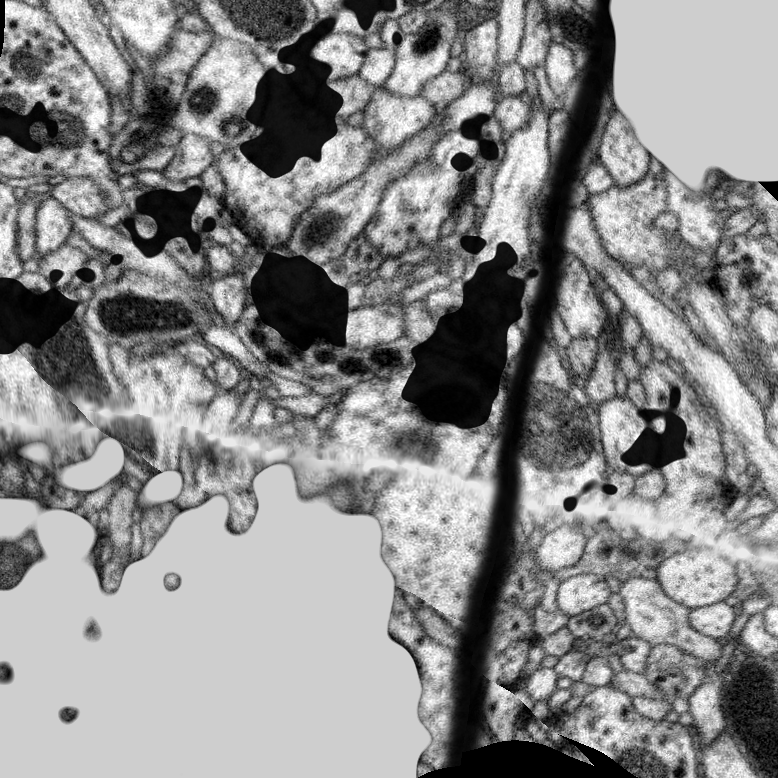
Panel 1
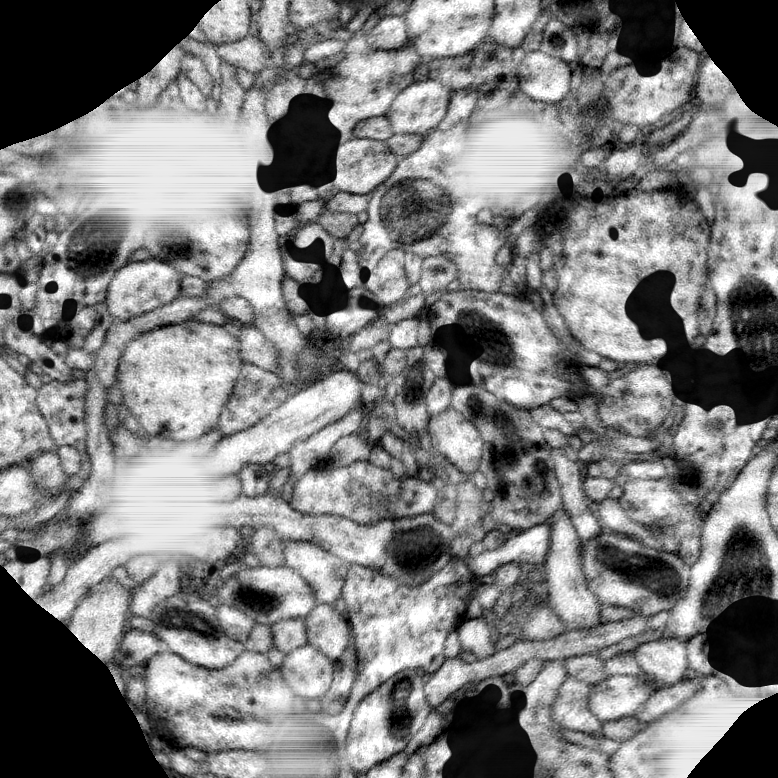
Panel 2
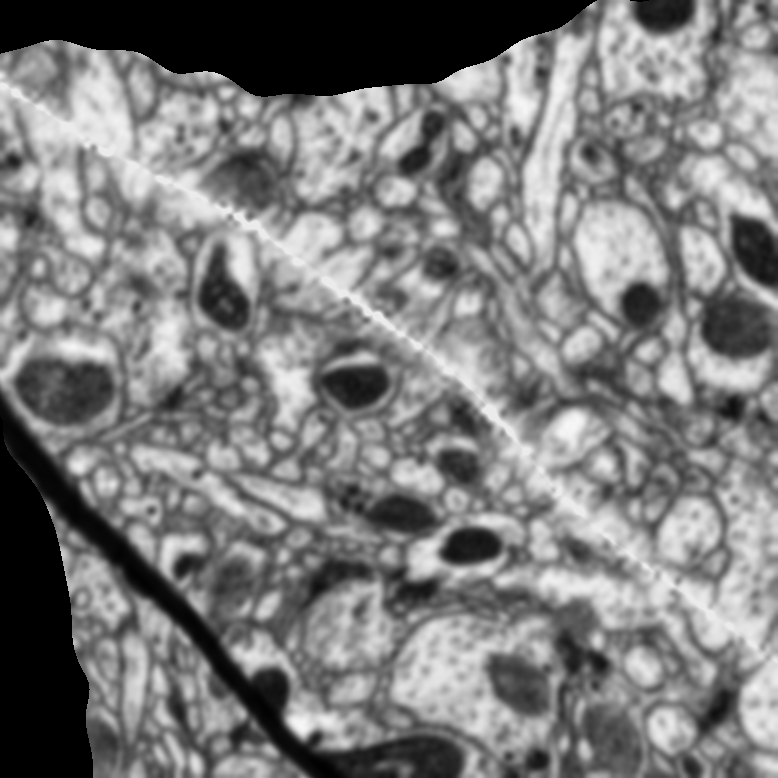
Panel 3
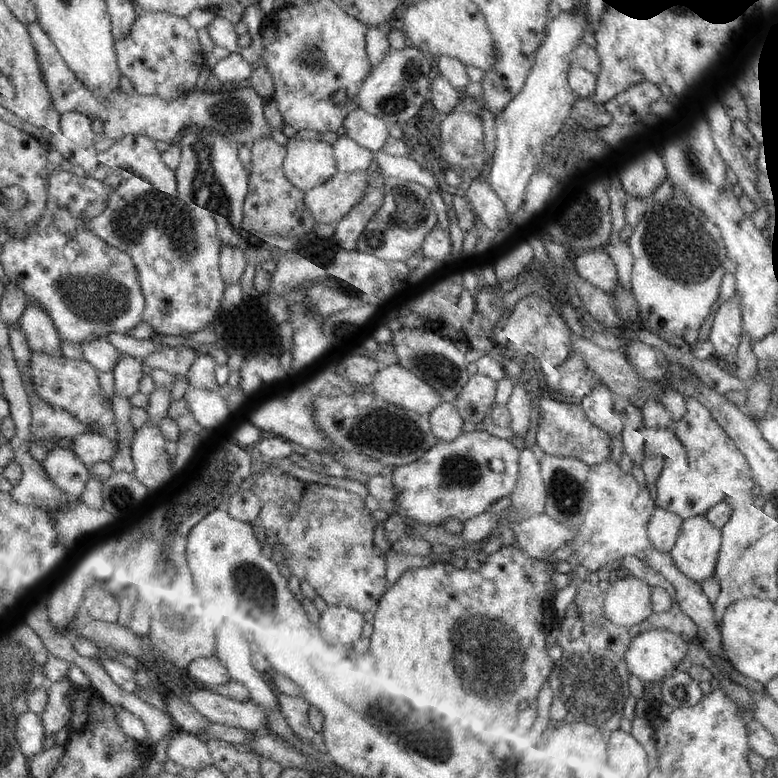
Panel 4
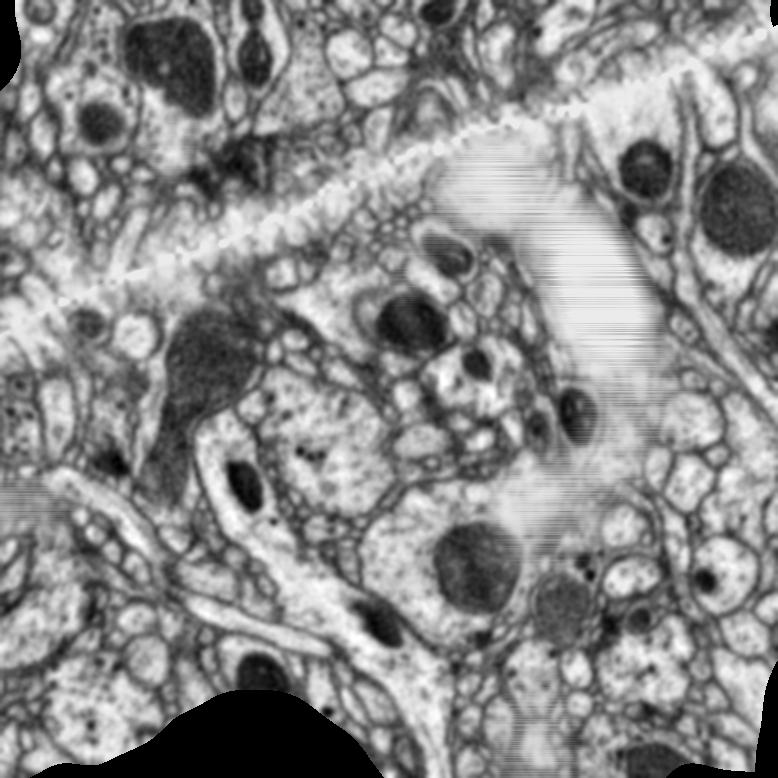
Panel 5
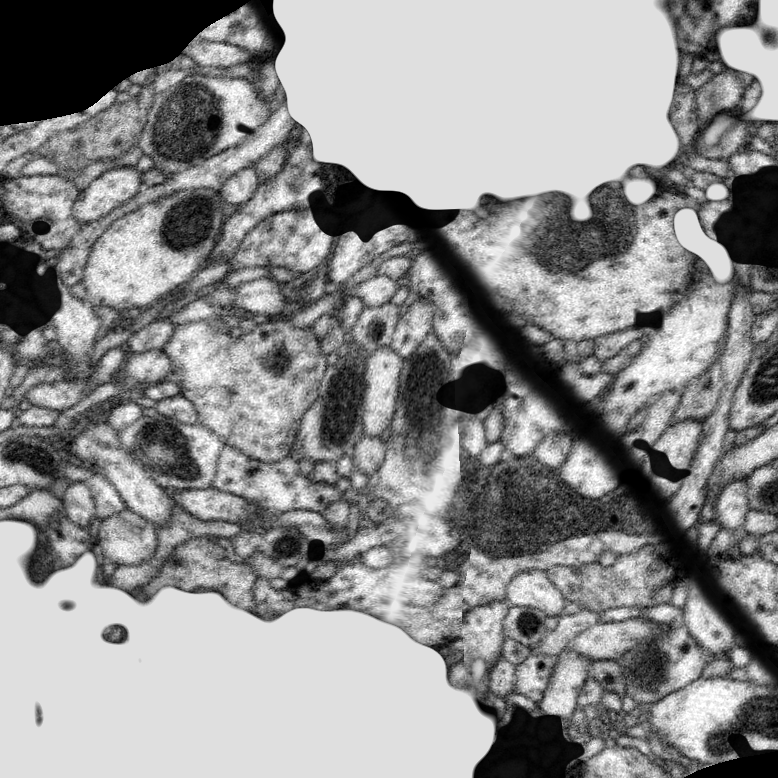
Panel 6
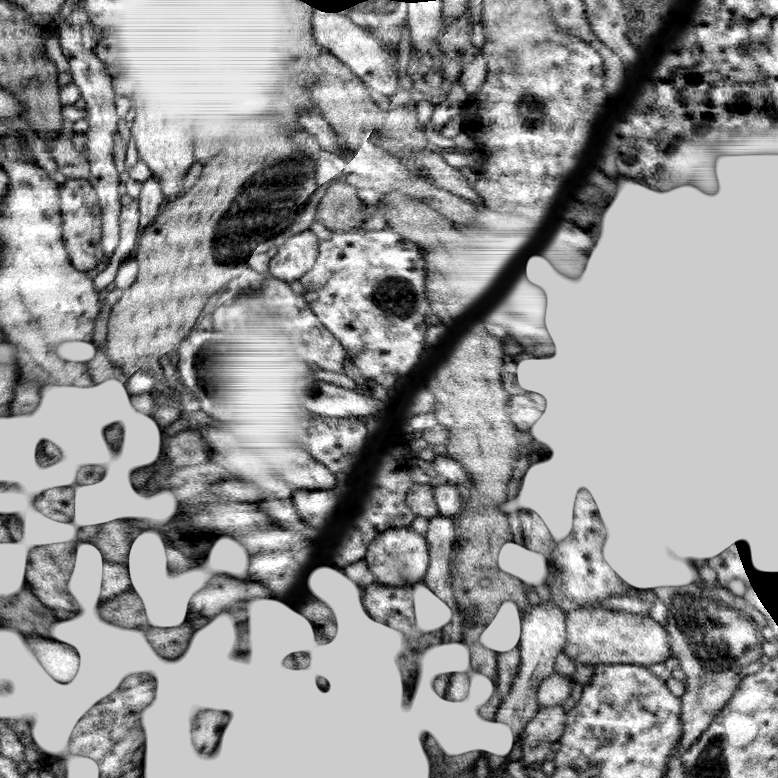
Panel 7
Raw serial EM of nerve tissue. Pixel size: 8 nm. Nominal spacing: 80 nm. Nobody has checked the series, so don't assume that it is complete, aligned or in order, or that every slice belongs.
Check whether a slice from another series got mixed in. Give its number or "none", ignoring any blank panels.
7

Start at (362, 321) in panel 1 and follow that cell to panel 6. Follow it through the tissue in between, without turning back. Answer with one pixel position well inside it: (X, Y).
(382, 376)

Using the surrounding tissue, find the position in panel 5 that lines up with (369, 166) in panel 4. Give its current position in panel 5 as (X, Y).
(399, 66)

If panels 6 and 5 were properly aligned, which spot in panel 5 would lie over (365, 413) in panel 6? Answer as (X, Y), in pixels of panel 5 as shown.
(429, 265)

